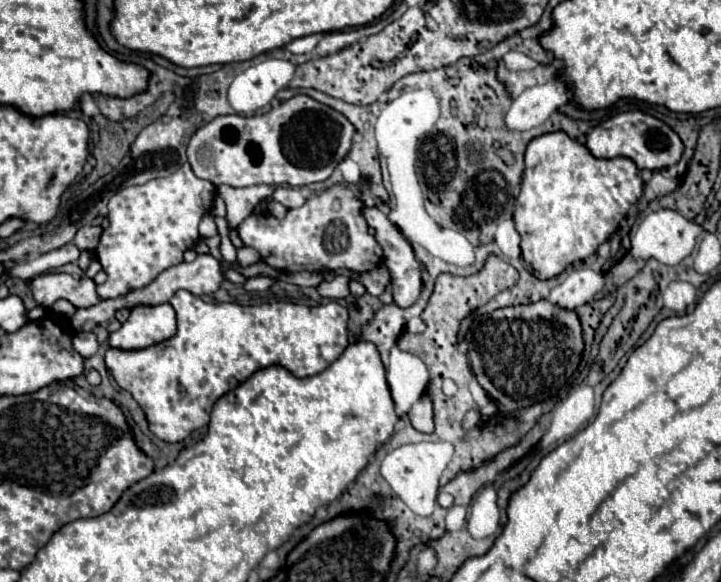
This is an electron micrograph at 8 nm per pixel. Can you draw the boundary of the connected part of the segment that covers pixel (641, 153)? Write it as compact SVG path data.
M628 111L628 113L618 113L616 117L608 119L602 123L604 129L594 129L588 135L586 147L590 153L598 159L612 159L612 157L628 157L636 163L638 169L648 169L648 171L660 171L668 169L674 163L680 161L682 157L682 141L680 137L662 121L640 113L640 111Z

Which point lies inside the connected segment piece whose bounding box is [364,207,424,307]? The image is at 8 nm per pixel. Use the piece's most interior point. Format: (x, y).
(405, 270)

